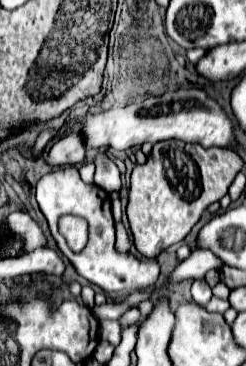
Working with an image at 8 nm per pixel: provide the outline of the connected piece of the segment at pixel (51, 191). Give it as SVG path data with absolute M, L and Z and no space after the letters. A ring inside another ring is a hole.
M56 167L50 173L46 173L36 185L36 199L38 199L38 205L40 205L42 213L48 219L52 237L56 239L60 251L72 261L72 265L76 267L80 277L84 277L90 283L98 285L106 293L142 289L142 287L152 287L156 283L158 273L160 273L160 267L158 267L156 261L138 261L134 255L122 255L122 253L116 251L110 197L108 197L108 193L104 189L84 183L80 179L78 167ZM62 215L84 217L88 221L88 225L90 225L90 241L80 253L74 253L68 247L66 239L58 231L58 219Z

